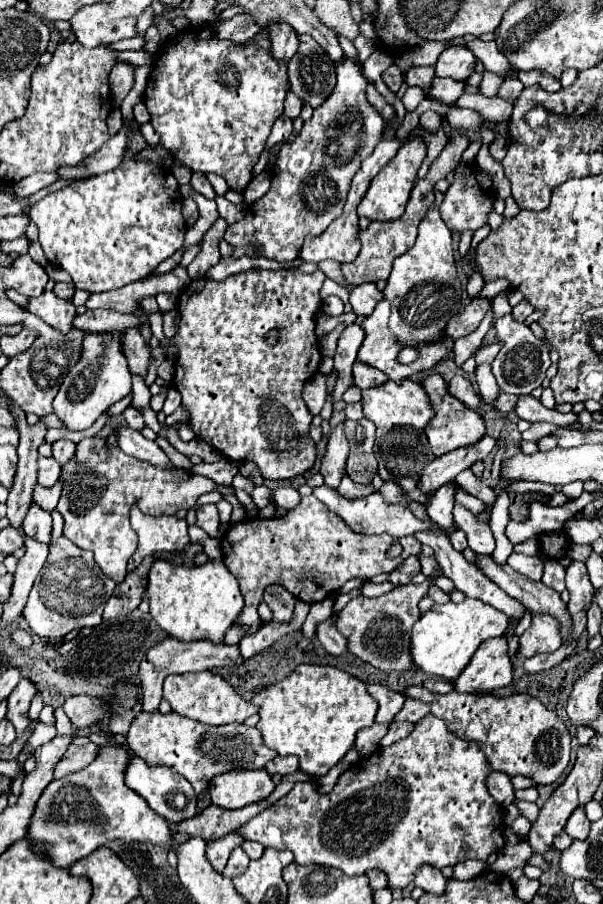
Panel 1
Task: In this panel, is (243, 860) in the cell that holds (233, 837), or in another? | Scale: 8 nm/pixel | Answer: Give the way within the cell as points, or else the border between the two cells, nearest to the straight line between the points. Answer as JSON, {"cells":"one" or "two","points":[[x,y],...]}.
{"cells":"two","points":[[222,874],[224,868],[228,865],[229,857],[231,856],[233,849],[242,847]]}

